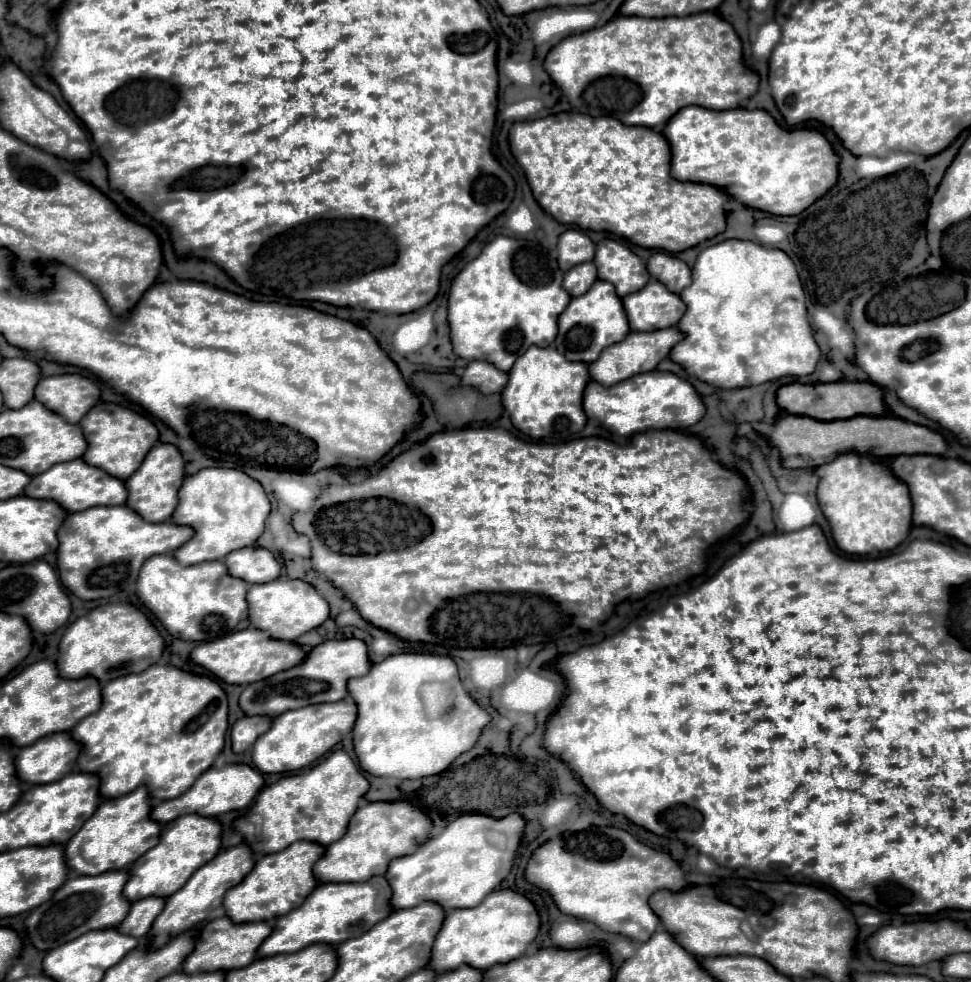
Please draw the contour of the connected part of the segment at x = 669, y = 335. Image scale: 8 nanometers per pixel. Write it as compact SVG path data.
M669 327L669 329L661 329L661 331L649 331L649 333L639 333L639 331L631 331L621 343L615 343L611 347L607 347L601 357L597 359L597 363L593 361L589 365L589 373L591 373L591 379L605 387L611 387L611 385L617 385L633 375L639 375L639 373L649 373L653 371L665 357L669 357L669 351L683 339L685 335L677 329L677 327Z

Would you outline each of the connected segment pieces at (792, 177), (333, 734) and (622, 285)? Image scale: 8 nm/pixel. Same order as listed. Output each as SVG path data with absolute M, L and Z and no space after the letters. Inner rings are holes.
M683 107L665 127L665 137L671 145L671 175L679 181L709 183L725 189L731 199L747 203L773 215L799 215L807 205L813 205L835 181L839 181L839 155L827 137L817 129L783 129L763 109L729 109L711 111L705 107Z
M355 701L307 705L275 717L271 729L263 733L253 747L253 763L261 773L287 773L313 765L327 755L355 727Z
M603 239L597 243L593 263L597 265L599 279L613 283L619 297L643 289L651 279L641 257L615 239Z

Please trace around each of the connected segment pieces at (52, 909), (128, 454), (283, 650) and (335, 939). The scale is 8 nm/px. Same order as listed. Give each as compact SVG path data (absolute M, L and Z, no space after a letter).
M111 871L101 873L95 877L79 877L71 875L65 885L55 893L55 897L41 907L33 909L27 917L27 937L37 949L55 949L67 941L77 939L79 935L93 931L93 929L109 929L123 923L123 917L127 917L127 901L119 897L123 893L123 881L127 881L127 871Z
M99 403L81 419L83 433L87 437L87 451L83 461L95 465L117 479L127 479L135 469L139 469L139 461L147 455L147 449L159 441L159 431L145 415L133 411L131 407L123 407L117 403Z
M245 629L215 639L211 643L201 643L199 647L193 649L191 659L225 683L249 685L251 681L263 681L263 677L279 673L279 669L291 669L291 665L299 665L299 661L303 661L303 653L307 651L297 643L273 639L259 629Z
M373 877L363 883L319 883L303 905L277 919L273 933L259 947L259 957L295 953L313 943L339 945L351 937L359 937L359 933L367 933L371 925L393 913L391 897L393 891L385 877Z

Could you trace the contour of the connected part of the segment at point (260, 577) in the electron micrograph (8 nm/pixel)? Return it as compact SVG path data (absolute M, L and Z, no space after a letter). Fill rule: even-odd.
M259 545L237 549L225 557L225 565L233 577L239 577L247 583L269 583L281 575L281 563L277 557Z

